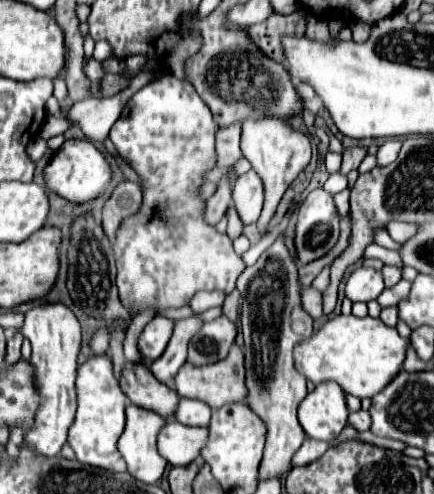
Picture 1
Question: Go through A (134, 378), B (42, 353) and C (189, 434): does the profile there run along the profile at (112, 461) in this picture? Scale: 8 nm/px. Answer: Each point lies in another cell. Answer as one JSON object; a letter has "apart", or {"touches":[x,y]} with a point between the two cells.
{"A":{"touches":[122,391]},"B":{"touches":[76,403]},"C":"apart"}

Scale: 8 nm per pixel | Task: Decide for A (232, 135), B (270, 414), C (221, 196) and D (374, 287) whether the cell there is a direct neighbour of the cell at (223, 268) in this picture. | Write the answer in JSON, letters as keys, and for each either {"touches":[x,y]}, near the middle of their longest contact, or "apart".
{"A":{"touches":[215,147]},"B":{"touches":[239,276]},"C":{"touches":[204,215]},"D":"apart"}

